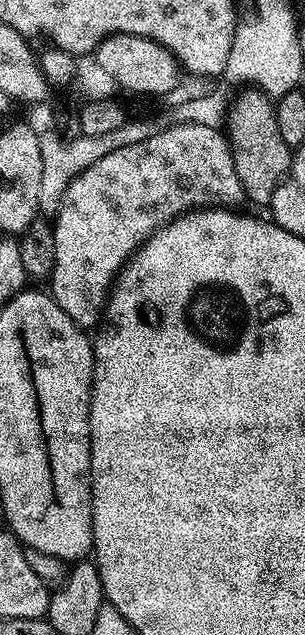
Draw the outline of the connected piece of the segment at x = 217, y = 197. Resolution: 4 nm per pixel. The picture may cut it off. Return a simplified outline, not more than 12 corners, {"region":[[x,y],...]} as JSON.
{"region":[[177,124],[76,176],[51,298],[91,329],[116,275],[192,205],[243,198],[218,127]]}

